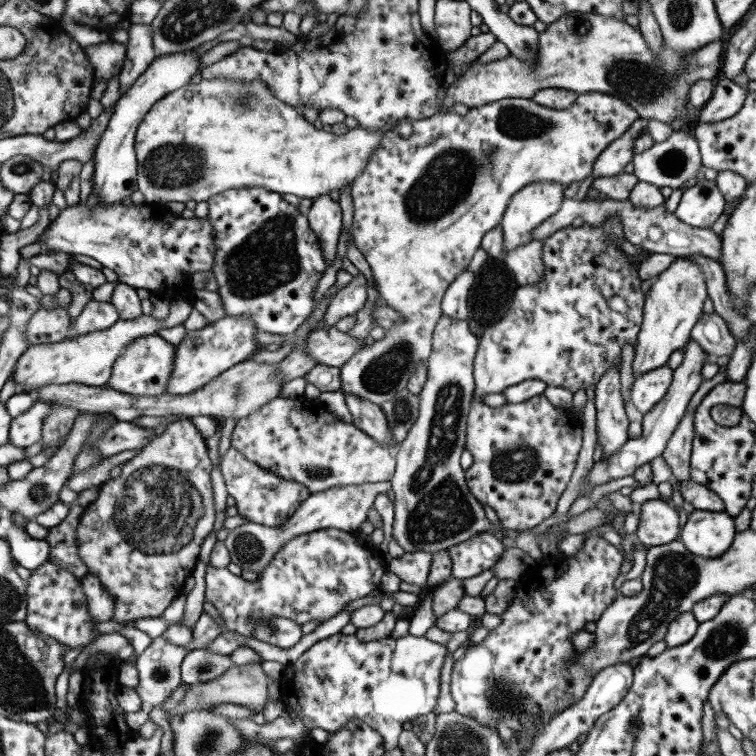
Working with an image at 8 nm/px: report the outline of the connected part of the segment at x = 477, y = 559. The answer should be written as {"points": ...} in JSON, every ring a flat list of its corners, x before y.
{"points":[[481,532,455,544,448,551,451,559,450,577,463,581,491,569,504,551,501,538]]}

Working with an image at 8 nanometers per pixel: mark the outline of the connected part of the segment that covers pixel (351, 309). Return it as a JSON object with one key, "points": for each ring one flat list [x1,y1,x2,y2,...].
{"points":[[359,272,359,275,352,276,351,281,335,292,335,295,327,302,323,319,323,326,331,326,344,316,355,315,356,312,365,304,367,298,367,285,365,277]]}

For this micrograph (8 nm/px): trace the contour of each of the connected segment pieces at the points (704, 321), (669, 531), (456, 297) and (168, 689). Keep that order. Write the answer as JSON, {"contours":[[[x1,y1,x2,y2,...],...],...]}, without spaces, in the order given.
{"contours":[[[715,312,702,313,691,329,690,339,714,358,730,356,735,345,735,340,726,327,725,321]],[[661,498,643,502,634,536,646,549,672,542,679,536,678,513]],[[467,268,460,272,453,282,447,285,443,294,440,309,442,314,452,318,452,320,467,319,467,309,465,308,467,293,473,282,473,273]],[[156,637,145,648,139,656,136,656,136,670,138,672,138,683,134,691,141,699,141,708,137,712,126,712,123,719,127,726,135,732,143,725,149,718,148,713,154,707,159,707,163,700,171,694,171,692,181,684,180,679,180,662,183,660,186,651,183,647,173,646,165,640,165,638]]]}

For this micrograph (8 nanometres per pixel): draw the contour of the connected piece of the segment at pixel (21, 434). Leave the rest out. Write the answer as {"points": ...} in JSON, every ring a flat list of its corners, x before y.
{"points":[[37,399,25,412,12,417,8,428,9,443,24,449,39,441,42,437,40,430,43,419,50,408,52,408,51,402,46,403]]}

